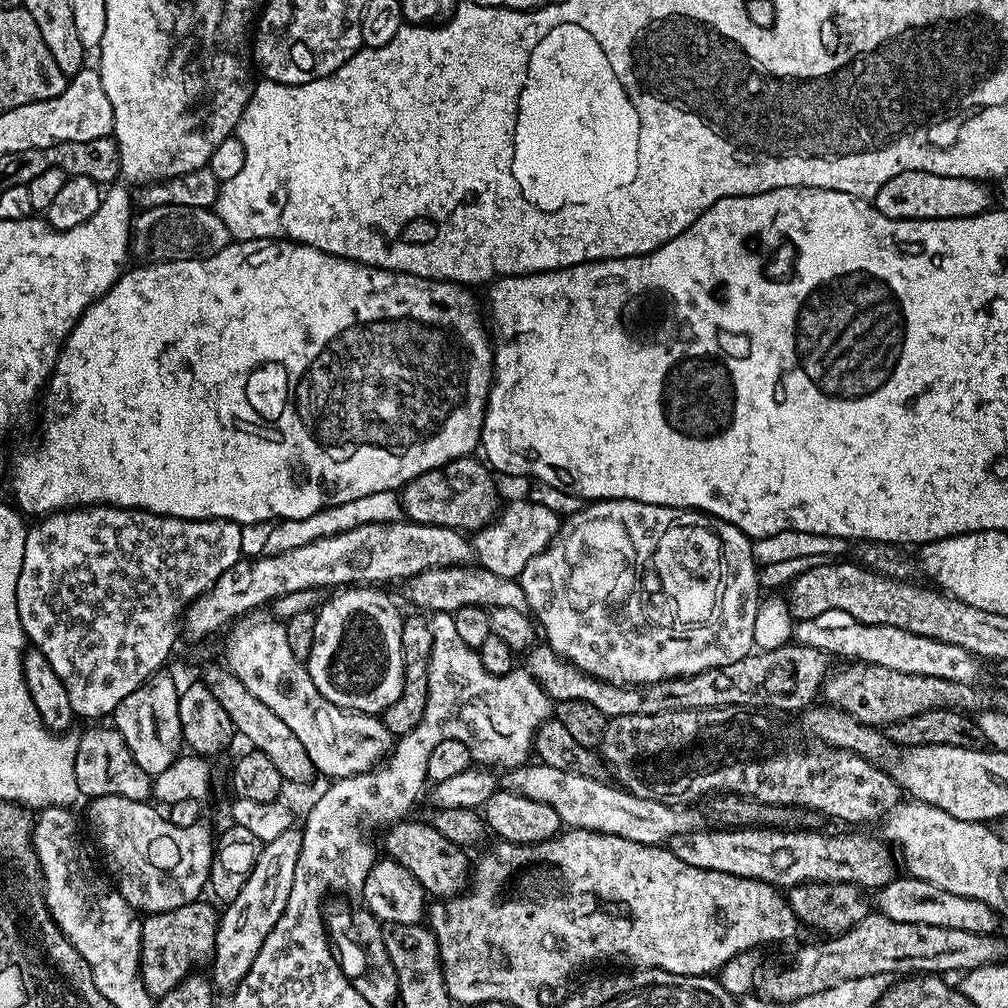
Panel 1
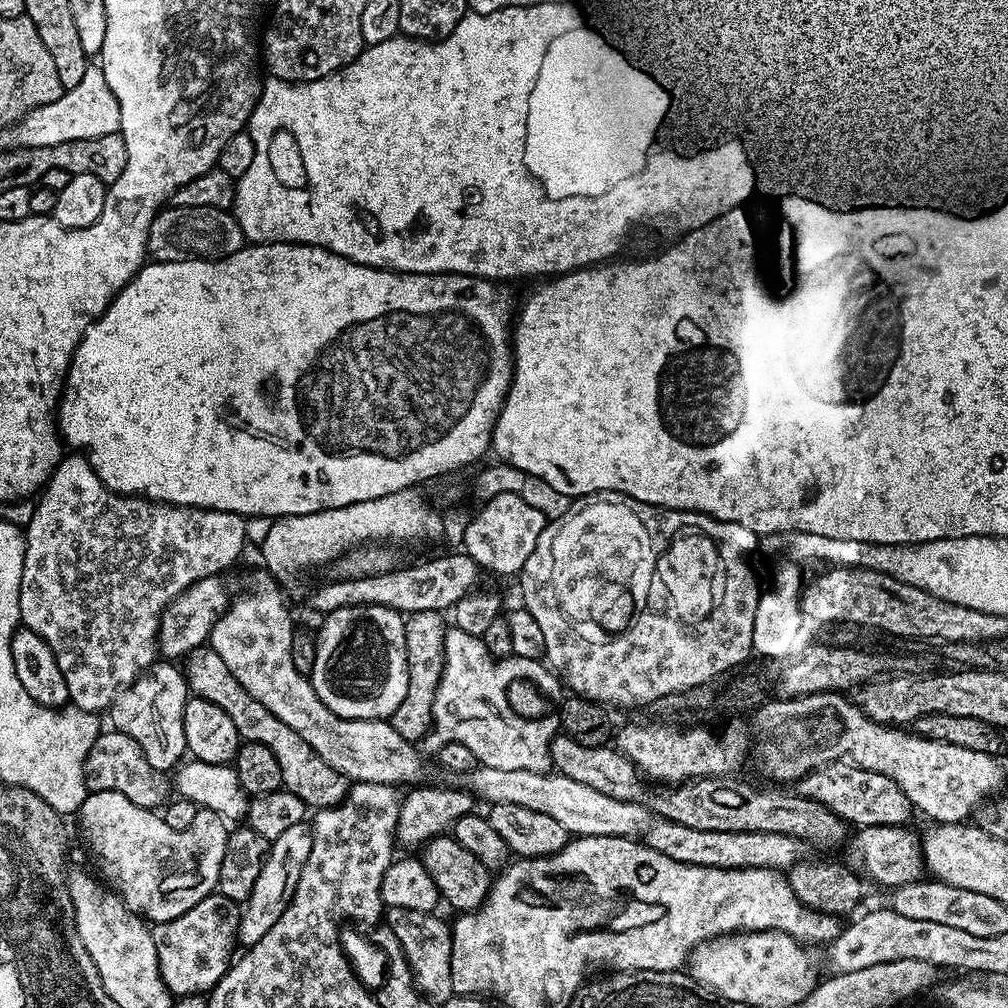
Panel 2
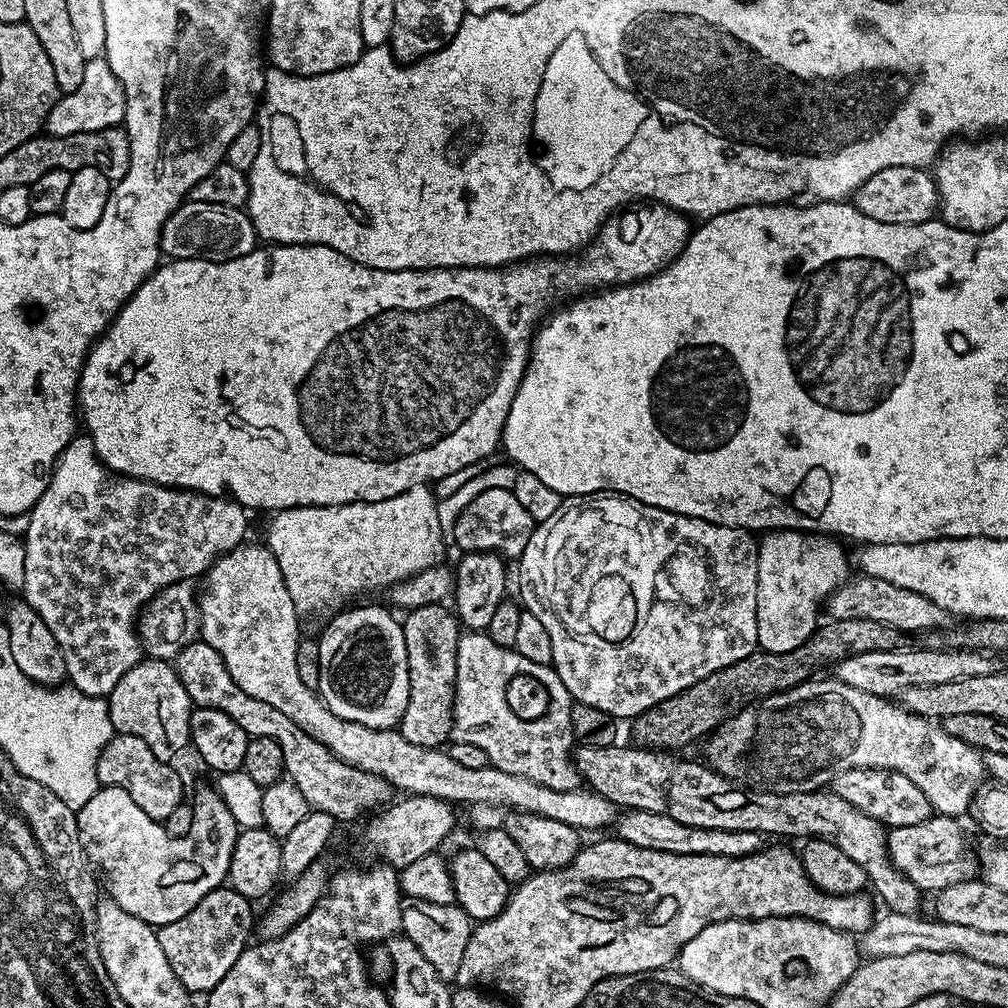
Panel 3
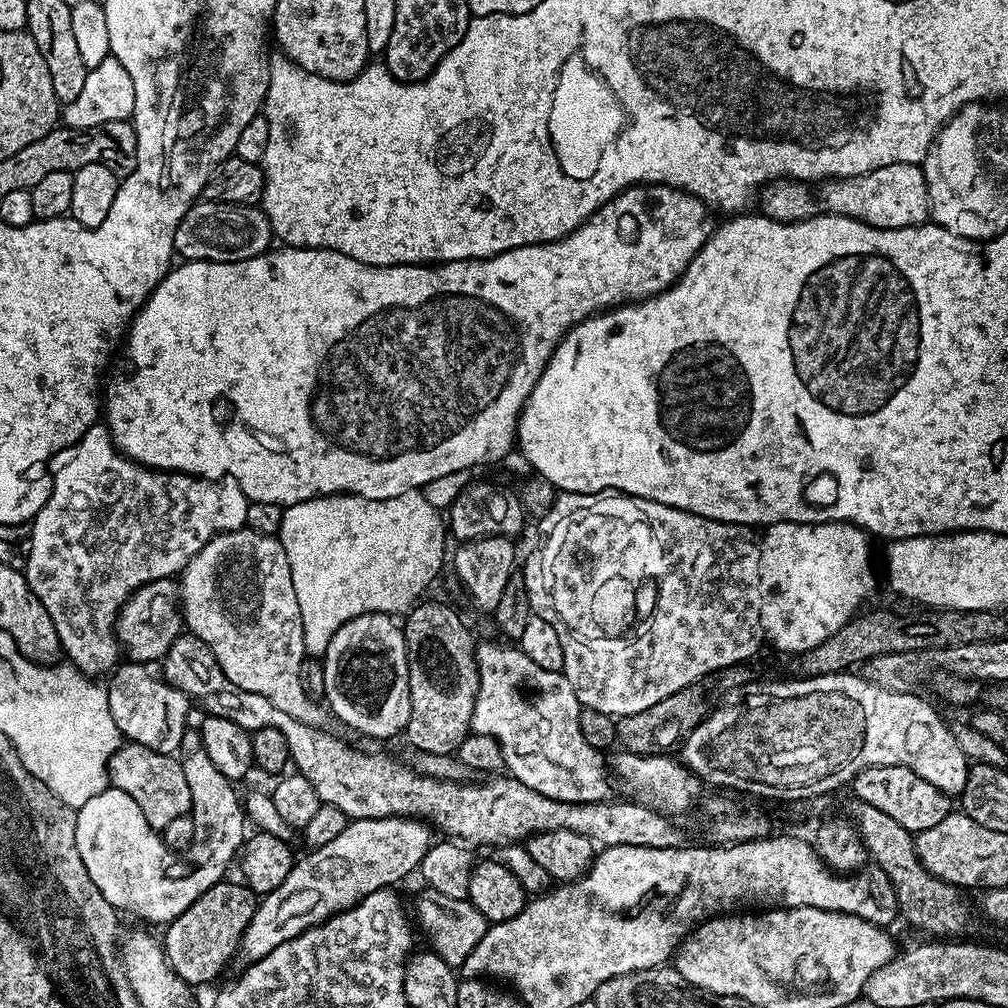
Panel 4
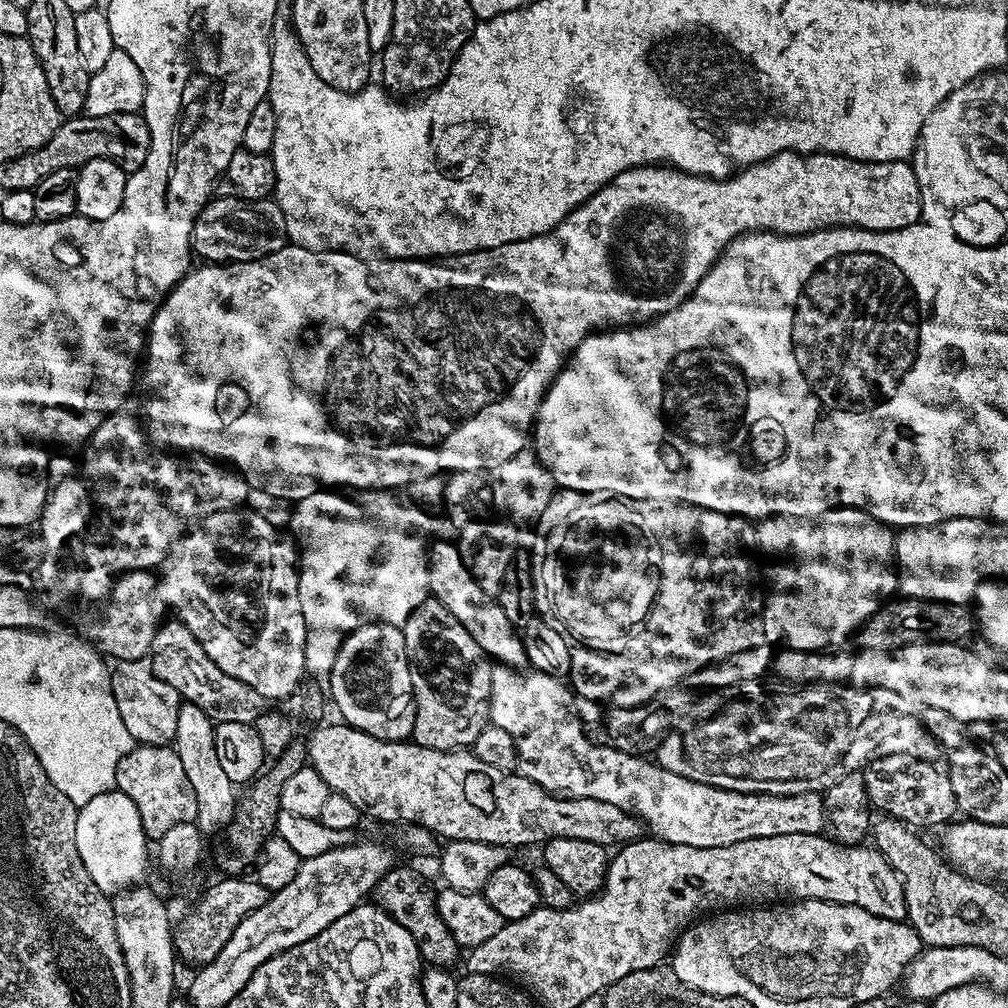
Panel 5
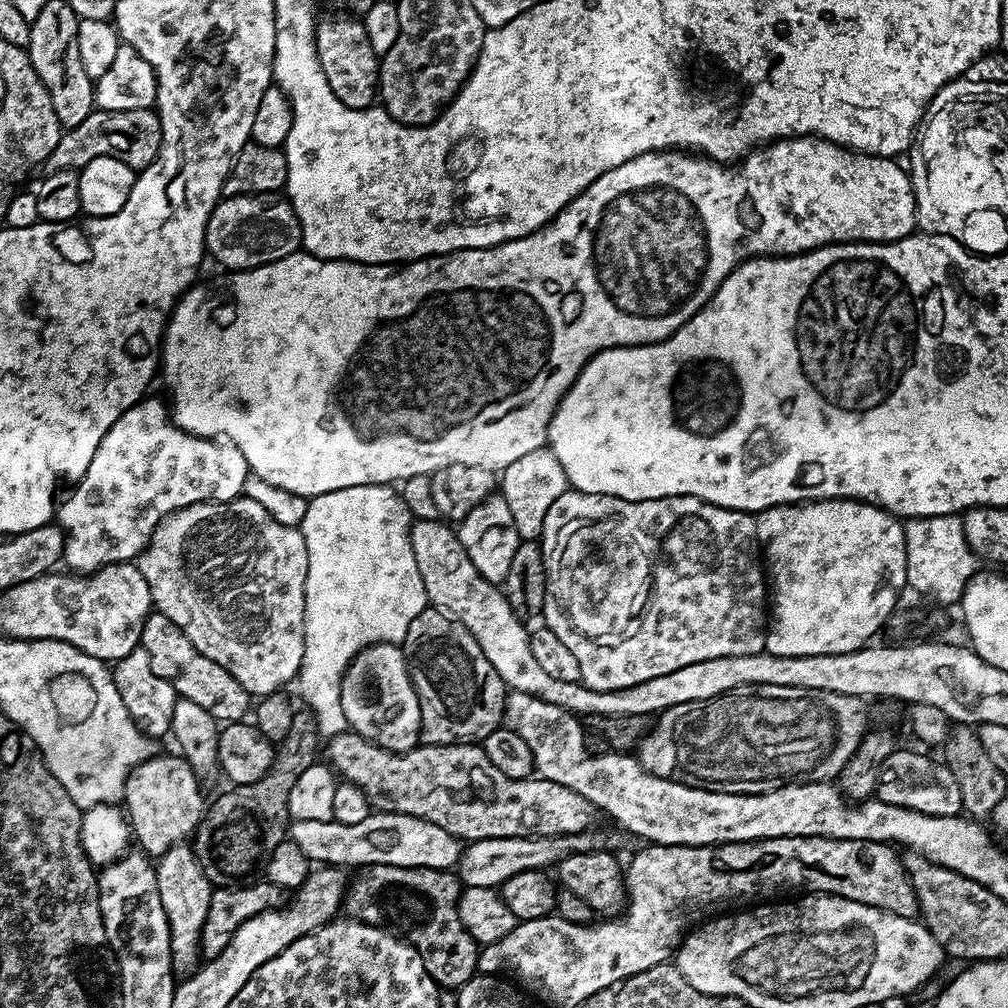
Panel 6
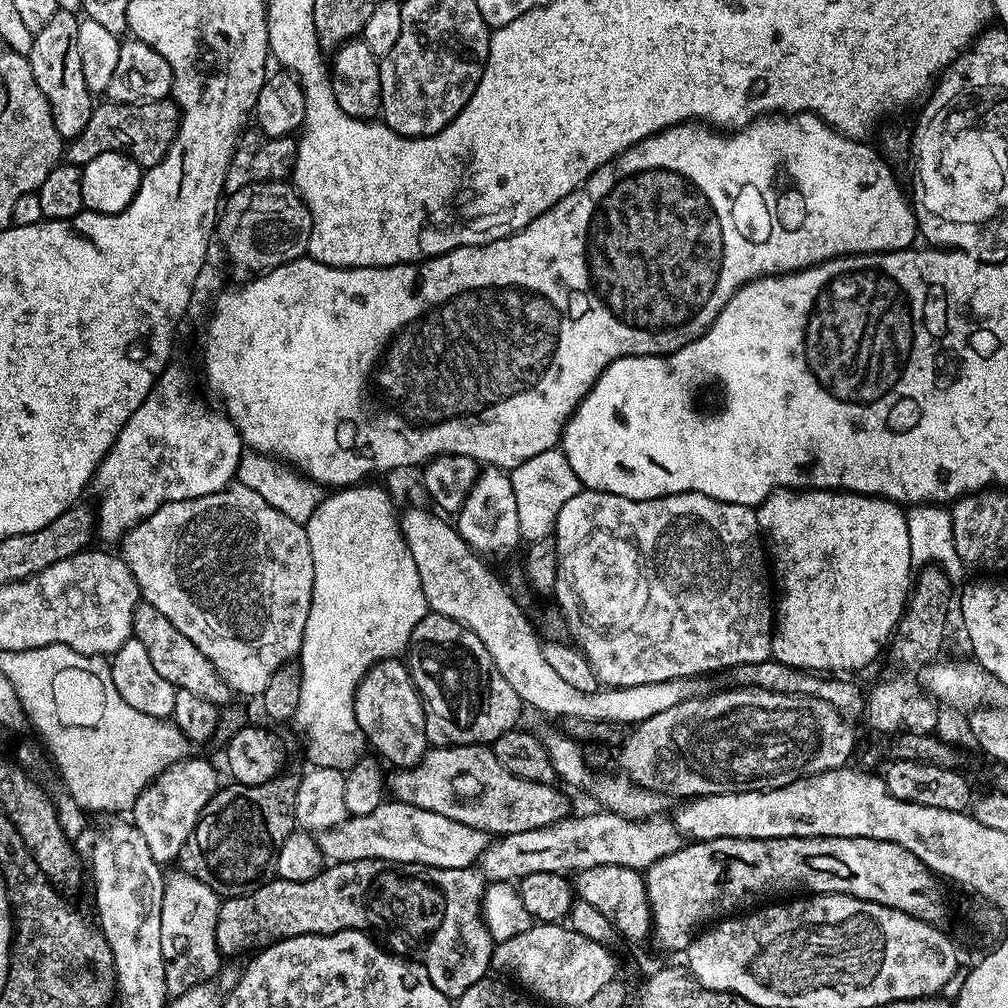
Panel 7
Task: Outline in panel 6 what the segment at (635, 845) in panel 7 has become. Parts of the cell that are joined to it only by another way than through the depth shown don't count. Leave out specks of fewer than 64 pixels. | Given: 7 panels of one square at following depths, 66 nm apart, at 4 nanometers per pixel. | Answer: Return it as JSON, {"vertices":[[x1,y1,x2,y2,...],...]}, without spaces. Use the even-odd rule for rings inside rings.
{"vertices":[[591,831,580,832,577,836,515,836,514,838,486,838,471,841,461,851,458,861,458,879,469,888,499,889,514,874,526,870,548,870,571,852,590,852,597,847]]}

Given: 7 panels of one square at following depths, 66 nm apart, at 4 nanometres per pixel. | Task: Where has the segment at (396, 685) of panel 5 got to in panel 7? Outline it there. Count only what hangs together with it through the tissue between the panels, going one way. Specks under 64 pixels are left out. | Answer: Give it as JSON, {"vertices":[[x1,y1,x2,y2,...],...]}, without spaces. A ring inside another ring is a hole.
{"vertices":[[399,659,380,660,360,679,354,694,354,714,371,751,373,748,377,757,385,756,393,769,412,768,430,747,426,738,424,704,407,663]]}

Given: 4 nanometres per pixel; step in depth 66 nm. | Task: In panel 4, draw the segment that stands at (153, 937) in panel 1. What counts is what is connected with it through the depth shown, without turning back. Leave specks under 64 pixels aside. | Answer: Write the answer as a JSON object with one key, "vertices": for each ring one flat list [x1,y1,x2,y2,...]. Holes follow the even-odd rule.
{"vertices":[[221,882,210,886,176,920,163,929,162,947,174,971,188,984,199,986,208,984,220,976,220,960,236,956,240,939,244,937,246,926,254,911,254,893,243,882,228,884]]}

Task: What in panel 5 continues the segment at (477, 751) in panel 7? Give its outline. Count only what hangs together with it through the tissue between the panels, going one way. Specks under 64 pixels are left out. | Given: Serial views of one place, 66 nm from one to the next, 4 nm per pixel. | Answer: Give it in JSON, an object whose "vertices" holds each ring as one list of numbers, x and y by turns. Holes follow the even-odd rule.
{"vertices":[[343,722,328,723,313,727,313,732,307,734,307,763,322,778,322,782,326,782,329,792,337,792,350,798,350,802,358,806,361,814,365,817,373,816,384,824,425,828,445,841,469,840,505,846,540,846,554,838,578,838,582,842,623,846,632,844,645,835,644,823,637,820,631,812,618,810,618,806,610,802,598,802,594,798,557,796,516,772,503,772,494,770,494,766,486,766,486,762,480,761,471,750,443,752,423,748,415,742,374,738]]}

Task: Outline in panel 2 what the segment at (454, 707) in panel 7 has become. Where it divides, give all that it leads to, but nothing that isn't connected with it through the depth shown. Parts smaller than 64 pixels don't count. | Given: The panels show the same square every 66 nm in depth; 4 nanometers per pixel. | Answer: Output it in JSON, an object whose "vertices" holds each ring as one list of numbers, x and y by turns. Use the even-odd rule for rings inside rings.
{"vertices":[[414,612,404,621,406,634,406,658,408,659,408,685,402,706,394,710,390,723,402,738,413,742,423,741,432,727,432,707,438,690,438,682,444,669,445,617,439,612]]}

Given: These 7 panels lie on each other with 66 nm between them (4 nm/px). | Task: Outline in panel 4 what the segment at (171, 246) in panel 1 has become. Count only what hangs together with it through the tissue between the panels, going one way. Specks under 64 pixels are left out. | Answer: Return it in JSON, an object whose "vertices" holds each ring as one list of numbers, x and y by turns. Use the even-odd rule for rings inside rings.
{"vertices":[[212,200,193,204,174,234,174,252,181,261,238,262,269,251,273,244,274,233,268,215,259,207,247,204,216,204]]}

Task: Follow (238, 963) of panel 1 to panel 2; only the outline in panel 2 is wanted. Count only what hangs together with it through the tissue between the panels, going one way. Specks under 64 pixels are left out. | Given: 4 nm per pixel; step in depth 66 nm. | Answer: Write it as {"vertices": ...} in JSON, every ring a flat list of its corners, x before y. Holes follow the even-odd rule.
{"vertices":[[300,823,291,826,290,830,285,830,278,838,271,841,268,849,268,857,264,859,262,870,258,874,258,882,254,884,254,890,250,898,243,901,242,911,240,913,240,930,238,940,241,945,251,946,266,934,282,918,282,914,291,904,298,878,302,878,306,858,310,858,312,849,312,829,307,823]]}

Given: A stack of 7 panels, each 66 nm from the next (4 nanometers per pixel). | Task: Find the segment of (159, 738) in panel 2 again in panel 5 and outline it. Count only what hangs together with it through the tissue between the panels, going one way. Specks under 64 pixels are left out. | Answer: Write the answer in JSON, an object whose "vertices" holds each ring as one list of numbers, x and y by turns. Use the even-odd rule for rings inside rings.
{"vertices":[[151,659,121,660,112,672,112,693,118,702,118,714,126,722,126,730,136,739,137,745,158,744,168,746,176,740,178,710,182,703,178,690,166,686,152,669]]}

